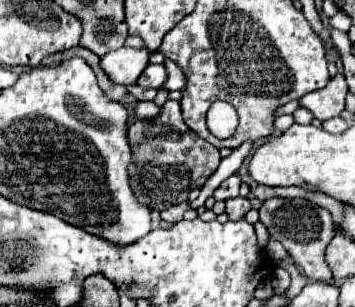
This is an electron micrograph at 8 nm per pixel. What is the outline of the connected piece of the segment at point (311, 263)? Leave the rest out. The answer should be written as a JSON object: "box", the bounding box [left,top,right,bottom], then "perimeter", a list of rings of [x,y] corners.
{"box":[260,197,334,281],"perimeter":[[[272,197],[268,199],[268,209],[260,211],[260,221],[268,227],[270,237],[274,237],[284,245],[284,249],[290,253],[294,263],[304,271],[308,279],[312,281],[332,279],[332,273],[324,261],[324,251],[330,239],[334,237],[334,223],[332,223],[332,215],[326,209],[306,199]]]}

